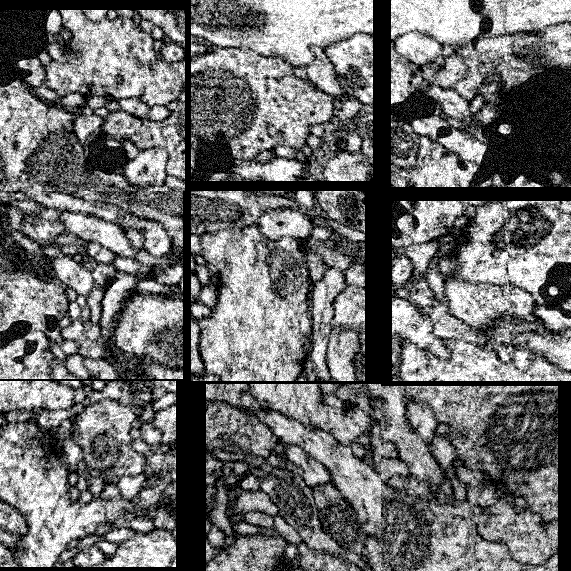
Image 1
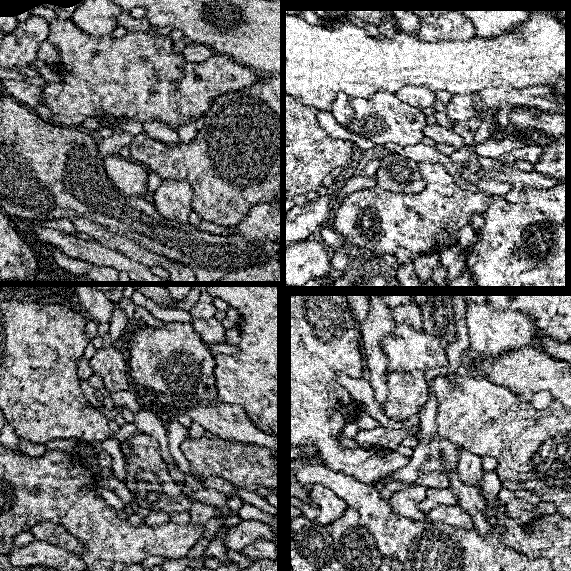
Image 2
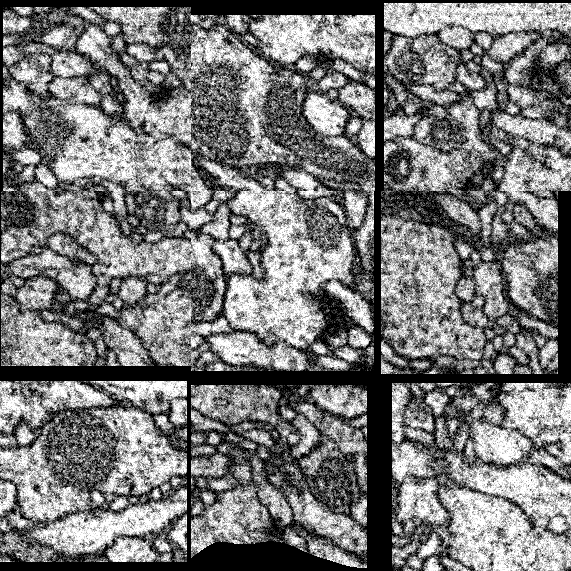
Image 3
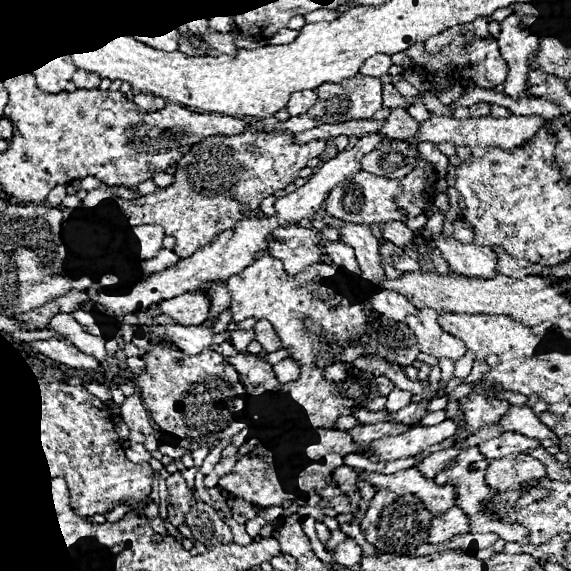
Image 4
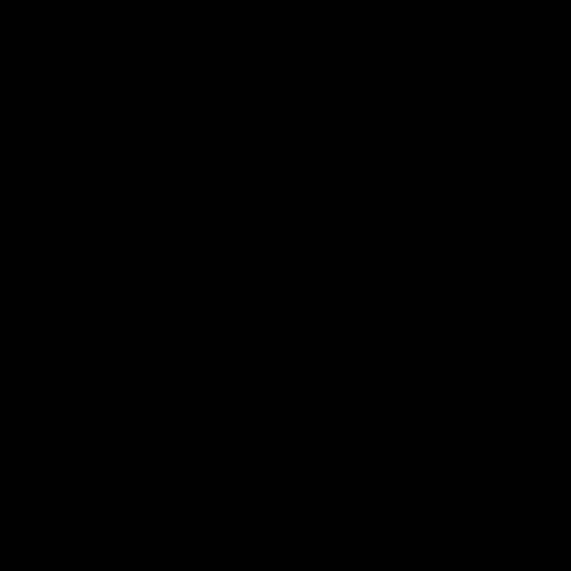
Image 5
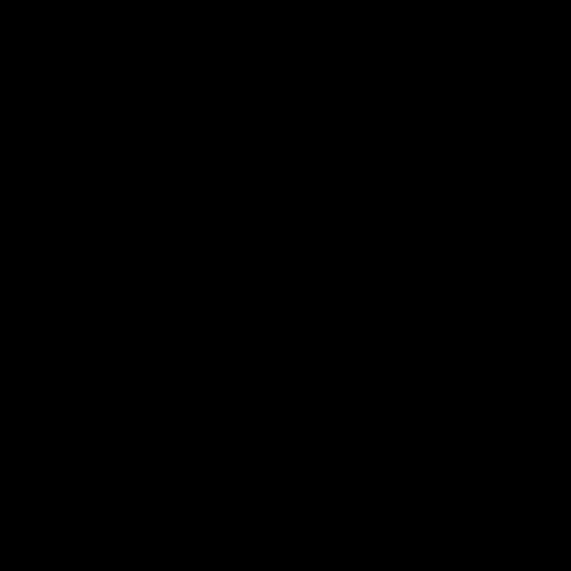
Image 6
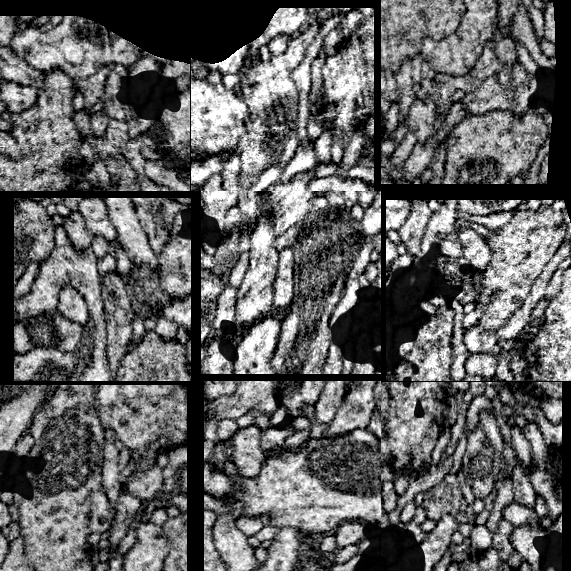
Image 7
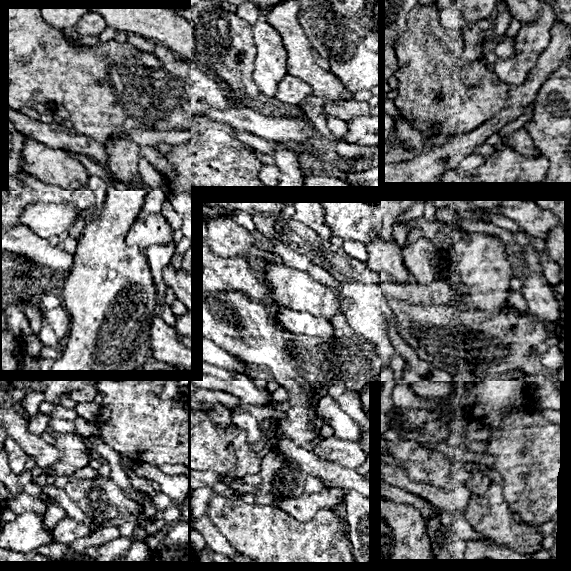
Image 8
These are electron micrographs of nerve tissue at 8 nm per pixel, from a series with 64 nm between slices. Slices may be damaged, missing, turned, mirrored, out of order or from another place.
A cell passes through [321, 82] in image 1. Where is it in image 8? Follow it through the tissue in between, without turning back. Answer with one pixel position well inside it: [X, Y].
[292, 91]

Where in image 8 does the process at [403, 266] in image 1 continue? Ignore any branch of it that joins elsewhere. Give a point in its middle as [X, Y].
[356, 250]

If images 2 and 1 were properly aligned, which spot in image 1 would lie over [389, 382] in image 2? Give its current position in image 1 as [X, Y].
[328, 331]

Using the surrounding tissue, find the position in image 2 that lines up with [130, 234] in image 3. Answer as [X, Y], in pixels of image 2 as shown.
[128, 518]

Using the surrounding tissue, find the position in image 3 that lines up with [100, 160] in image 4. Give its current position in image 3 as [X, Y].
[353, 46]

